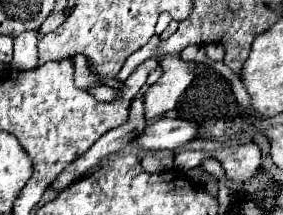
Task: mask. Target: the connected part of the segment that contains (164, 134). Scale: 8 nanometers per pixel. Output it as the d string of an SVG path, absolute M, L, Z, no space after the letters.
M156 119L136 139L140 149L170 149L178 151L182 145L198 139L198 125L188 119Z

